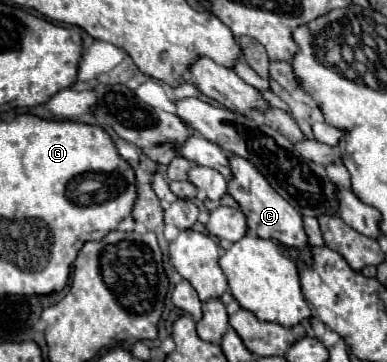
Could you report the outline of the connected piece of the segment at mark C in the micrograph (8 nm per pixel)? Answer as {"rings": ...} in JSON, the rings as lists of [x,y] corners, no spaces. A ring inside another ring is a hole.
{"rings":[[[229,154],[229,166],[231,166],[231,180],[227,182],[227,192],[241,206],[241,212],[247,218],[247,226],[259,238],[279,238],[279,242],[287,242],[287,246],[307,246],[307,234],[303,230],[301,214],[271,188],[271,184],[263,178],[263,174],[259,174],[259,170],[247,158],[235,154]]]}

